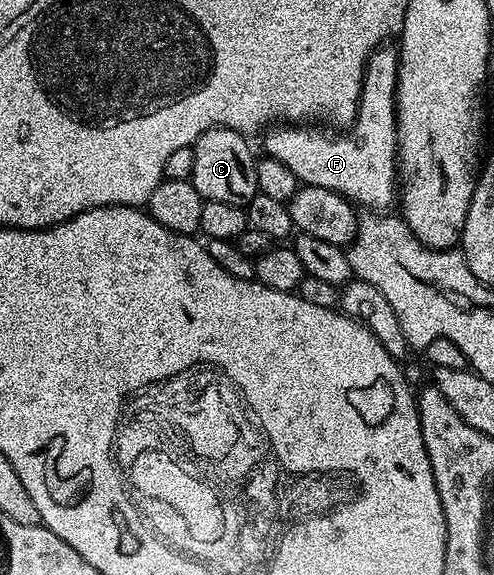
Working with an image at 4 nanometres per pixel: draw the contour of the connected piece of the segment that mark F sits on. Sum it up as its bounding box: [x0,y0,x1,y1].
[264,48,400,212]

